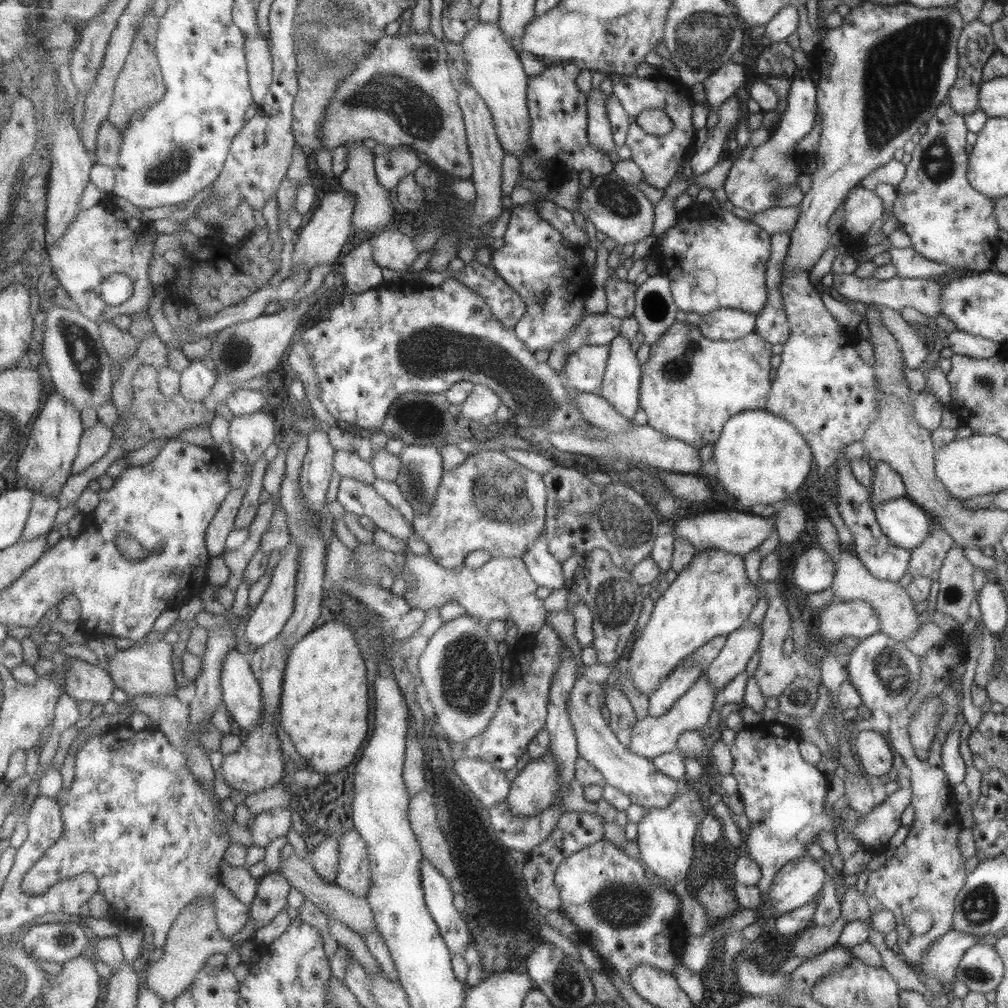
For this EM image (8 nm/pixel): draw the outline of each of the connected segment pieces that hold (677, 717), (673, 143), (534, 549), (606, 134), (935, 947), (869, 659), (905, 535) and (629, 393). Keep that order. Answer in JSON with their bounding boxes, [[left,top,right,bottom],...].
[[629,674,716,760],[603,73,701,188],[520,531,565,591],[586,88,617,154],[914,929,995,988],[846,630,920,717],[873,496,934,550],[601,335,641,420]]

